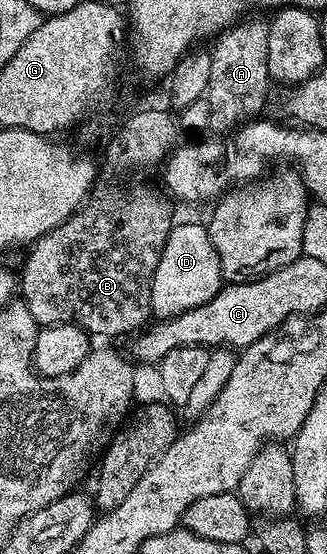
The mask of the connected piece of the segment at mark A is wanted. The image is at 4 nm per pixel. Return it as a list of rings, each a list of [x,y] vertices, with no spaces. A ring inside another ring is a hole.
[[[250,16],[248,19],[242,19],[238,21],[236,25],[230,25],[229,28],[224,29],[224,31],[217,34],[215,38],[215,44],[217,44],[217,46],[212,46],[211,49],[211,75],[209,76],[209,88],[207,90],[207,104],[209,106],[210,114],[212,114],[214,118],[225,117],[226,123],[229,125],[234,124],[233,126],[236,126],[238,123],[244,123],[250,119],[256,118],[258,114],[260,114],[257,112],[259,112],[260,109],[264,107],[265,95],[269,91],[269,85],[271,86],[269,64],[267,63],[267,35],[269,34],[269,21],[265,19],[263,19],[263,21],[260,21],[260,19],[257,17],[260,16]]]

